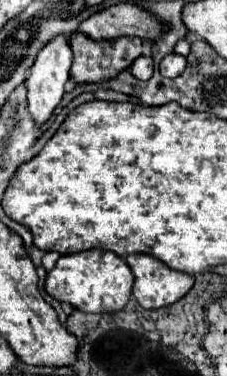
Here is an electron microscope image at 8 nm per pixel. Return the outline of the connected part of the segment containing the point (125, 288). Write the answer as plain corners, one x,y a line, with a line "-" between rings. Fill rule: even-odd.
89,249
81,253
61,255
55,269
47,273
45,289
61,303
69,303
85,313
109,313
127,305
133,287
133,273
123,257
105,249

